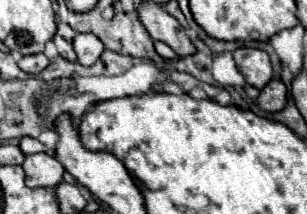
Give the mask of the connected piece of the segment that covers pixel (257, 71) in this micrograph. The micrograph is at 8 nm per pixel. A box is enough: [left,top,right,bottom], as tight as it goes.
[233,48,273,88]

